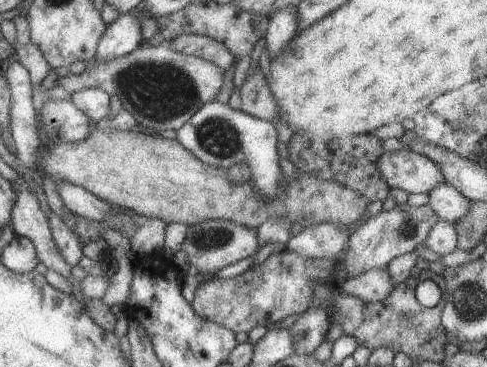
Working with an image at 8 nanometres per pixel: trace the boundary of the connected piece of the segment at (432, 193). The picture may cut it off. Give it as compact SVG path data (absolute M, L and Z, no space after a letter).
M442 181L434 189L430 189L427 195L428 207L436 213L436 217L451 224L462 219L462 215L468 213L468 209L470 209L468 200L446 181Z

